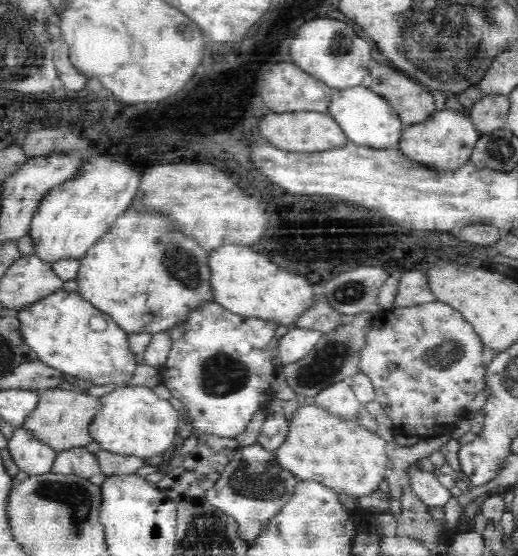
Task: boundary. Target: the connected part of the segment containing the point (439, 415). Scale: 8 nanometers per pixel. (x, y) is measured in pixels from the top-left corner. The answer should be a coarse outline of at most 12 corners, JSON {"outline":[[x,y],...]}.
{"outline":[[435,299],[381,308],[359,367],[394,426],[461,422],[485,347]]}

